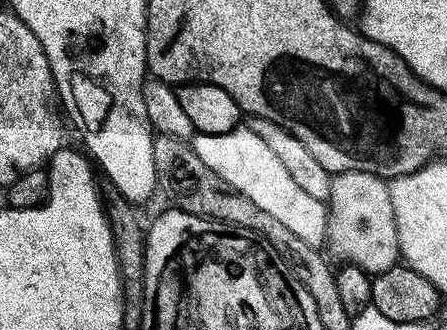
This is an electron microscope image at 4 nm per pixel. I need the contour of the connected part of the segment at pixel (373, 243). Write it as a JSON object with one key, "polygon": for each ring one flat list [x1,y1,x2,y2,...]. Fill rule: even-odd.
{"polygon":[[345,171,331,176,325,246,331,249,330,257,336,263,360,266,372,276,400,261,395,201,391,198,390,185,384,179,365,171]]}

